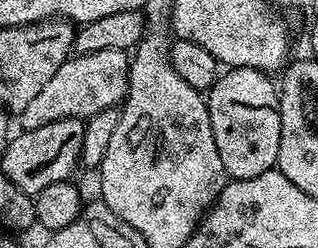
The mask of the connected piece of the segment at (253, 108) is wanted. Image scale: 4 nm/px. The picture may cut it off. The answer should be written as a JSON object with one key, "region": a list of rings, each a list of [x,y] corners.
{"region":[[[245,66],[224,73],[217,77],[212,89],[206,94],[210,124],[214,128],[214,144],[218,144],[218,156],[222,156],[222,164],[229,179],[262,176],[262,172],[276,166],[282,140],[277,83],[271,82],[268,79],[271,77],[265,71],[251,70]]]}

